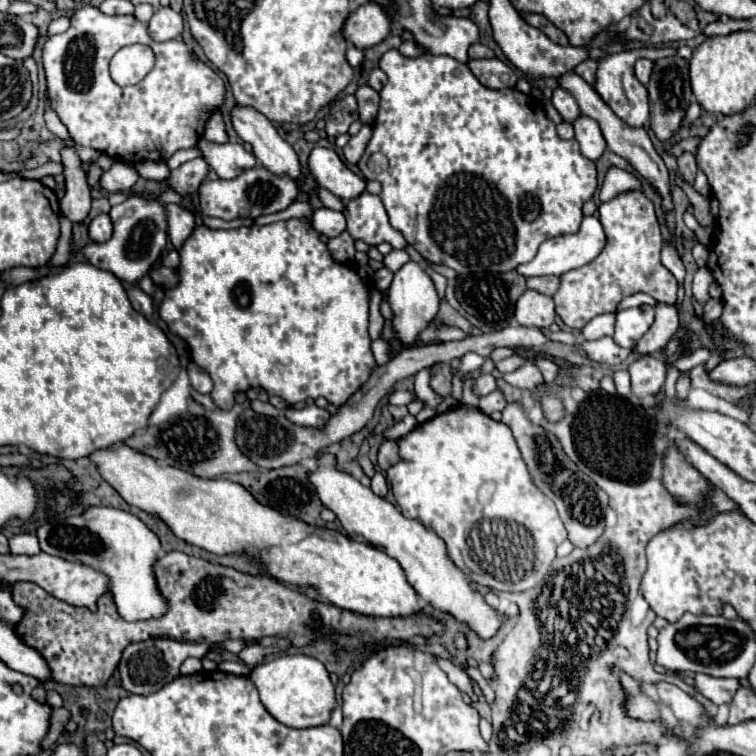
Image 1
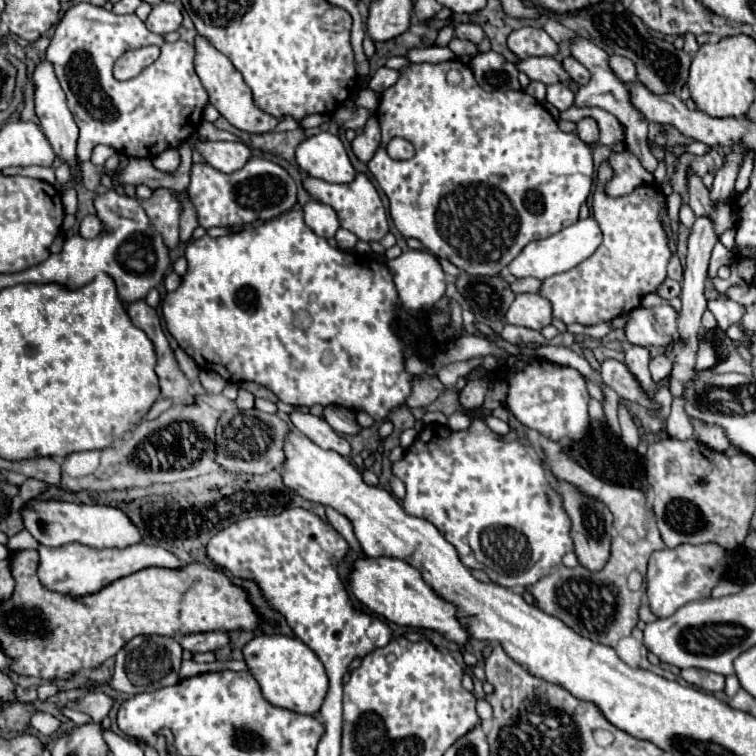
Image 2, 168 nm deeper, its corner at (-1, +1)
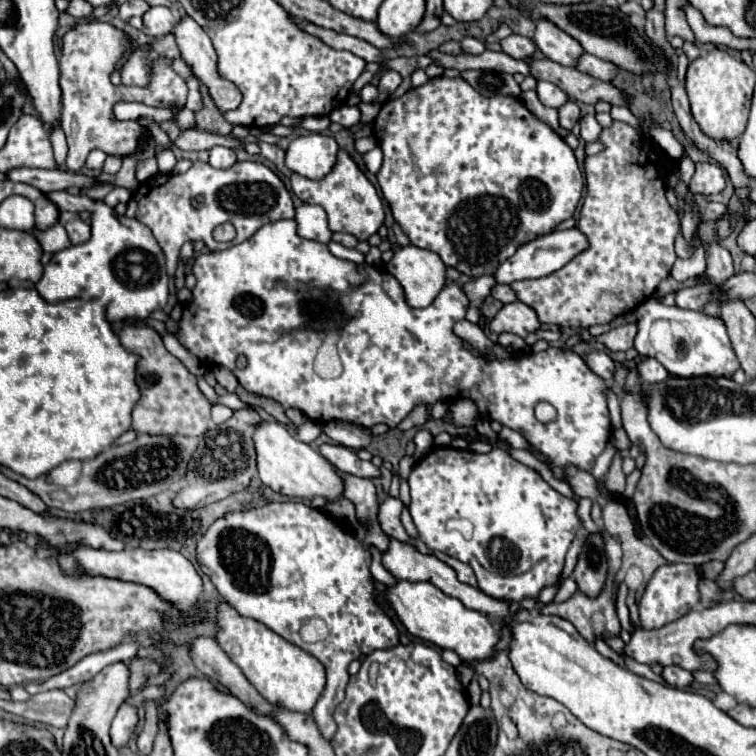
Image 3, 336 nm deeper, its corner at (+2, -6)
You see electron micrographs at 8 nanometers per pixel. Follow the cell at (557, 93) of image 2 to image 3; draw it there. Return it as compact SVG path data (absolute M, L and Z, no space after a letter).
M539 81L537 83L537 95L539 95L539 101L545 107L551 107L551 109L559 109L569 99L557 85L553 85L549 81Z

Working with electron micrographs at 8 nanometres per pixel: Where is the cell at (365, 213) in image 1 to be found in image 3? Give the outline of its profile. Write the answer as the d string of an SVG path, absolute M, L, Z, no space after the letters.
M345 151L339 153L335 169L319 181L313 181L313 179L307 179L303 175L293 173L291 175L291 189L301 201L321 205L327 211L331 231L351 233L359 241L367 241L383 225L383 203L381 203L375 187L363 175L363 171L359 171L355 161Z

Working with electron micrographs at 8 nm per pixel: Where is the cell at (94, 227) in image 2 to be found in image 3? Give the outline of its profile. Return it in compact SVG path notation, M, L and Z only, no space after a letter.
M61 212L59 221L67 229L73 245L85 243L91 237L91 227L85 221L81 221L77 213Z

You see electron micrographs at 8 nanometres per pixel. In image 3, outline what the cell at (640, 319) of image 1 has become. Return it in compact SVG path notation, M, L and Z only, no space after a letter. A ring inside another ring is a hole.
M647 299L641 303L637 309L637 337L635 337L635 349L643 357L653 357L657 359L671 375L677 377L731 377L735 369L739 369L739 361L735 357L735 351L731 347L731 341L727 337L725 325L721 317L709 317L703 311L687 311L679 307L669 307L663 305L657 299ZM657 321L671 321L671 331L673 331L673 341L669 353L661 353L653 345L651 329Z

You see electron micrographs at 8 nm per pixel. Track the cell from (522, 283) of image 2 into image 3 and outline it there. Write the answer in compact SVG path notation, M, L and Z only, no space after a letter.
M495 285L491 295L495 299L499 299L501 303L513 303L513 301L517 301L517 295L515 295L515 291L509 285Z

